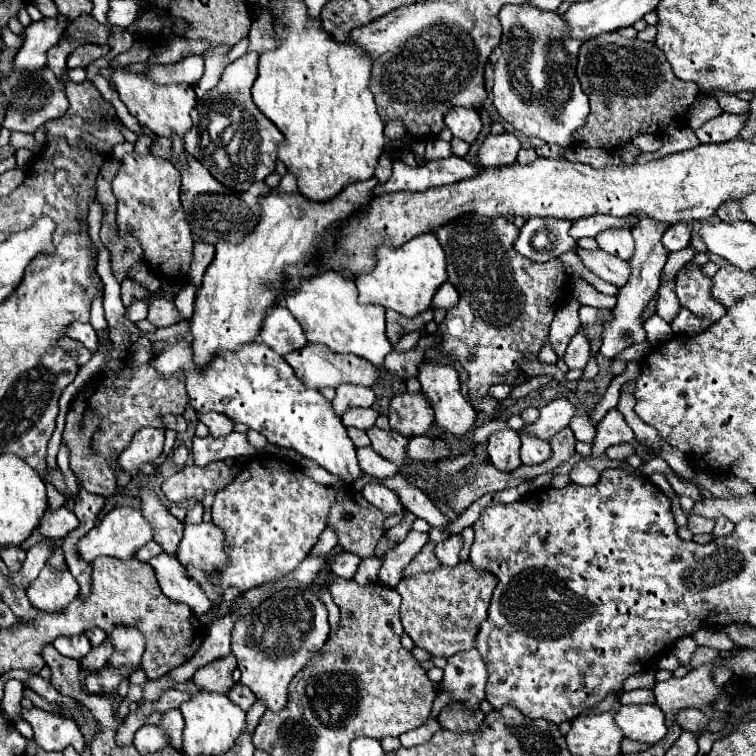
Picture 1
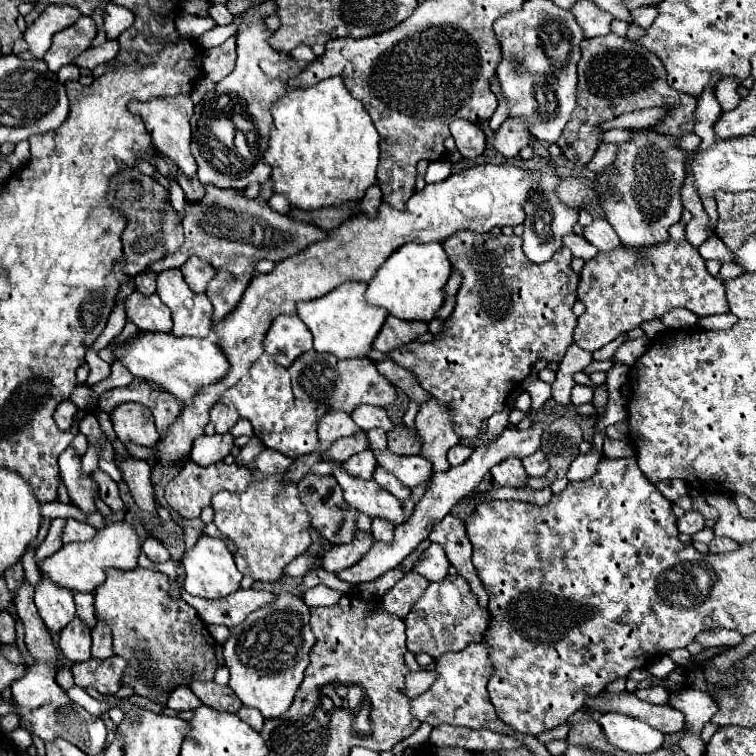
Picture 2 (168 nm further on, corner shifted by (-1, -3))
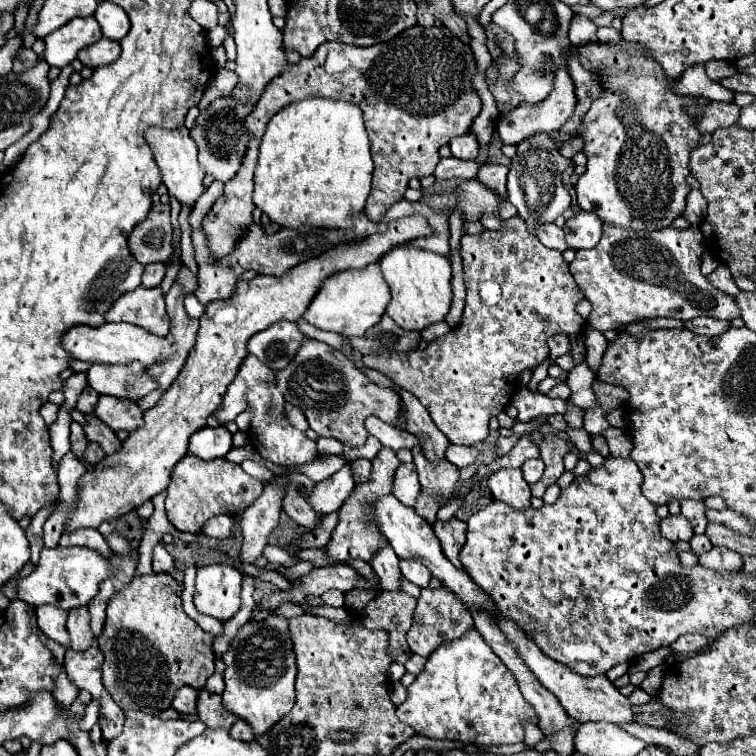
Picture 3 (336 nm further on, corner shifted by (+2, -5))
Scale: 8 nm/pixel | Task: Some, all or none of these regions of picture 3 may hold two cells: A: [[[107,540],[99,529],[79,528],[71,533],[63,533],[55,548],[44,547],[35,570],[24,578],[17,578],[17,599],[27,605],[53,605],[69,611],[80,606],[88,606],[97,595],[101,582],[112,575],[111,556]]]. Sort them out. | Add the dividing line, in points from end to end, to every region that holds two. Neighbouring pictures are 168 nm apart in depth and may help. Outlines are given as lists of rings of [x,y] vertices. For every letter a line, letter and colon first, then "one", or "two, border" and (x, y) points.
A: two, border (58, 545), (88, 547), (104, 556), (110, 556)

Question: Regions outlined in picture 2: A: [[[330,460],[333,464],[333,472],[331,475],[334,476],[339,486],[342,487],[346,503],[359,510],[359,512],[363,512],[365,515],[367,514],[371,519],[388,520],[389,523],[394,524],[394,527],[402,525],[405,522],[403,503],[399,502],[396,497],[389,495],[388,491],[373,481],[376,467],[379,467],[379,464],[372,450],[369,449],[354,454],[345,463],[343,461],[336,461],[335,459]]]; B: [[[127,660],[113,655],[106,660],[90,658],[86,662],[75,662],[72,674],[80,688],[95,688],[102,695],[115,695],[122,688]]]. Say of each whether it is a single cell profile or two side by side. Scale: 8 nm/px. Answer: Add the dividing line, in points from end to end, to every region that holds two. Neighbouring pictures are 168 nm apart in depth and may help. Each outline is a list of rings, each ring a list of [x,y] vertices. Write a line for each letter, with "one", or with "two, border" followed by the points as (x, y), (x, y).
A: two, border (344, 463), (345, 469), (350, 474), (372, 481)
B: one

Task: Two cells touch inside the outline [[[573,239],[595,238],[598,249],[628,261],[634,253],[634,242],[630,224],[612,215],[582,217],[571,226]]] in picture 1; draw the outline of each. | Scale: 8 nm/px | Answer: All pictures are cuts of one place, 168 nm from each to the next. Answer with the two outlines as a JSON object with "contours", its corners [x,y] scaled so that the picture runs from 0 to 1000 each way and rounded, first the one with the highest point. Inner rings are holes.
{"contours":[[[[810,284],[770,287],[758,295],[754,311],[762,317],[772,313],[786,315],[795,306],[819,300],[833,303],[833,296],[824,292],[823,288],[811,287]]],[[[810,302],[787,311],[791,329],[802,332],[813,340],[831,345],[839,335],[839,320],[833,303]]]]}

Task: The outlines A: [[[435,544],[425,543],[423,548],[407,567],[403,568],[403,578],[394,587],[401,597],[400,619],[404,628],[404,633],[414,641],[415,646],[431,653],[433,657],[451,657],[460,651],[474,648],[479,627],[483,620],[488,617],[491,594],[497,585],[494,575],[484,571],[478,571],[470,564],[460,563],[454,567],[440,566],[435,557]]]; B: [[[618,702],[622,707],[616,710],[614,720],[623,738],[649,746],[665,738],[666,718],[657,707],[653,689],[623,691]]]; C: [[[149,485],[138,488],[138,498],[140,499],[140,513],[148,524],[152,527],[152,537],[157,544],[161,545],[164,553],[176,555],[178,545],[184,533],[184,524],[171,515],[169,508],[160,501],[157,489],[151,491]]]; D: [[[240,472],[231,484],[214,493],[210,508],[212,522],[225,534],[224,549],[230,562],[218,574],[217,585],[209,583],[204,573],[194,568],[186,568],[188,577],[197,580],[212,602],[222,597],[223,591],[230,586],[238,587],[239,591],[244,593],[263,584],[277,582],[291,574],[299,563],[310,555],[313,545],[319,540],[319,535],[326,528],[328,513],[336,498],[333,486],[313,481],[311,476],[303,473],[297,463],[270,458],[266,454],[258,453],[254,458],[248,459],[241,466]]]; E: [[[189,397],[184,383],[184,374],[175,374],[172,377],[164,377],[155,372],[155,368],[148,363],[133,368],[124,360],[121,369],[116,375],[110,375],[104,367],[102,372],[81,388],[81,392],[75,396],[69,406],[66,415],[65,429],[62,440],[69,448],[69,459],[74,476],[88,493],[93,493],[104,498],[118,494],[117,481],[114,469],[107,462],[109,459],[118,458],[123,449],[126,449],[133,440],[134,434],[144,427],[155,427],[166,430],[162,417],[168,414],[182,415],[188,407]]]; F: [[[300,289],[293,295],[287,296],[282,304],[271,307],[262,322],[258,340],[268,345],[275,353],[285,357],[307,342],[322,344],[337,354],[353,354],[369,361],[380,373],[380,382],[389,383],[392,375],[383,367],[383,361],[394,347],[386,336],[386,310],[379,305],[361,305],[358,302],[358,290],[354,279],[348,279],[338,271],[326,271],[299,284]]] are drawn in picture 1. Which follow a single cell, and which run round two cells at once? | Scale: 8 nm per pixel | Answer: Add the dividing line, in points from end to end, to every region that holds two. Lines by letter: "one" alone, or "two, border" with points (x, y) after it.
A: two, border (440, 566), (431, 572), (417, 573), (403, 578)
B: two, border (655, 704), (628, 703), (622, 706)
C: one
D: one
E: one
F: two, border (283, 303), (302, 328), (308, 341)

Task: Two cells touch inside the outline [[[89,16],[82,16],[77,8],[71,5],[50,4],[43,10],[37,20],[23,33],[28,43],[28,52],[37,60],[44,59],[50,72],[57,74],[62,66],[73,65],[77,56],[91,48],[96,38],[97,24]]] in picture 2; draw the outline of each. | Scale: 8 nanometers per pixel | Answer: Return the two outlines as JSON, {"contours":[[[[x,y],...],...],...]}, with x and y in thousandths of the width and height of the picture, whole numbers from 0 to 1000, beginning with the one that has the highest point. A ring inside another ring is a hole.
{"contours":[[[[63,7],[30,44],[37,69],[49,79],[58,78],[73,45],[98,32],[106,21],[104,13],[94,7]]],[[[106,21],[98,32],[73,45],[66,65],[58,73],[58,82],[66,95],[75,98],[82,87],[97,86],[102,74],[120,63],[127,50],[128,32],[118,21]]]]}

